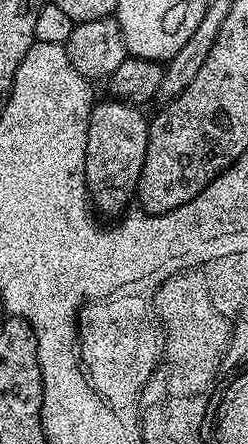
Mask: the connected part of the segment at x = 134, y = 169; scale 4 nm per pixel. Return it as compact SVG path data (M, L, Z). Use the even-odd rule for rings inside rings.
M98 100L89 116L85 182L89 188L92 208L98 214L121 215L126 212L137 192L139 175L143 171L143 159L147 155L149 121L141 114L144 112L138 106L130 105L127 101L108 100Z

